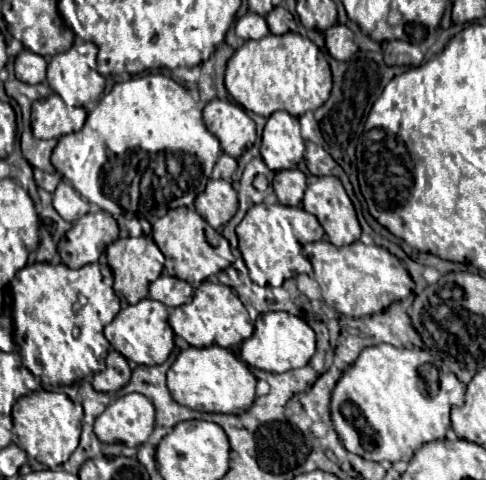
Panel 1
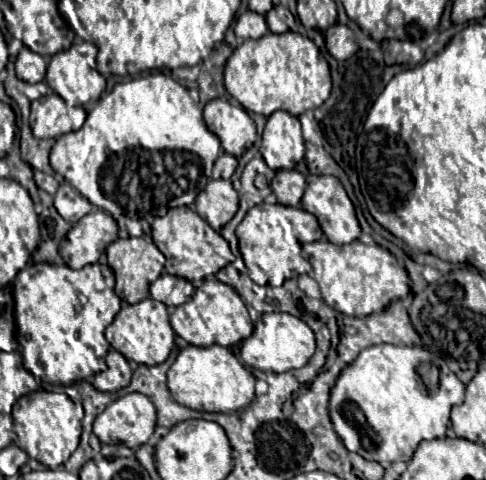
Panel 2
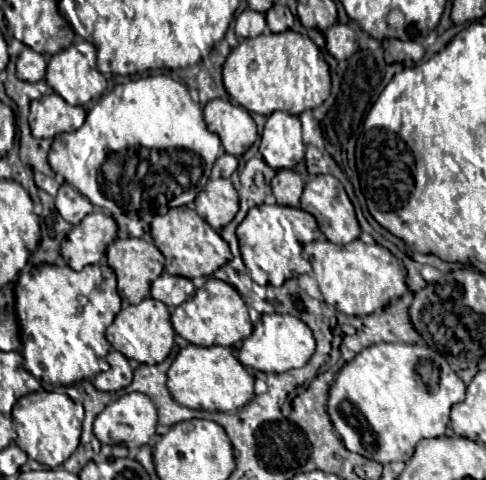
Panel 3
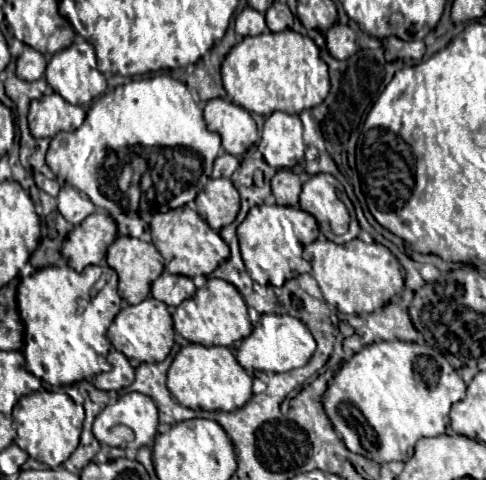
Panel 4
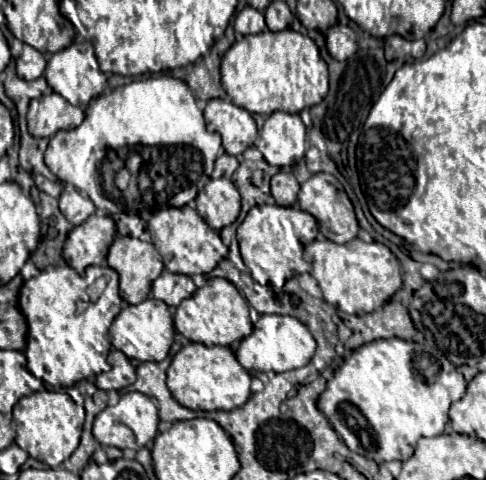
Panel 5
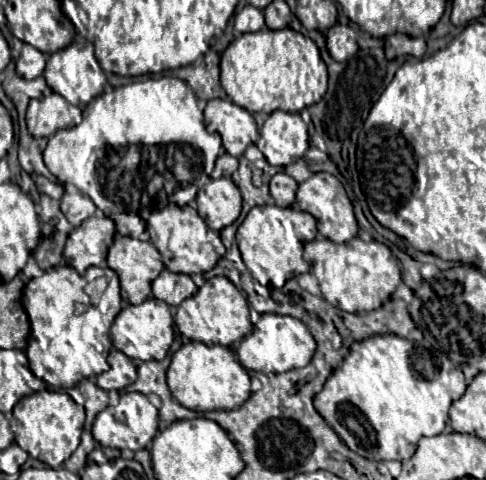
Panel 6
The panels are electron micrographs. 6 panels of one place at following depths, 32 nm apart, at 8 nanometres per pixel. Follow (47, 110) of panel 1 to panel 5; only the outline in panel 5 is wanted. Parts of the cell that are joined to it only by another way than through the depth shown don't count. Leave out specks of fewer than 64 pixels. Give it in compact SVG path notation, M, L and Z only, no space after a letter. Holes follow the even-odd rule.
M50 94L30 102L28 130L34 138L50 138L58 130L72 128L68 102L60 94Z

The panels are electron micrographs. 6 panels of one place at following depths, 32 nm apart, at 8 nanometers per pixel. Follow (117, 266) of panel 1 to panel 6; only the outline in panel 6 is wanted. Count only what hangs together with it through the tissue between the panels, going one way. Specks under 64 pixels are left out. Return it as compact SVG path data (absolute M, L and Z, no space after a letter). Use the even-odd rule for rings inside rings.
M118 236L108 252L108 266L118 274L122 298L128 304L142 304L152 294L152 280L164 270L160 252L150 244Z

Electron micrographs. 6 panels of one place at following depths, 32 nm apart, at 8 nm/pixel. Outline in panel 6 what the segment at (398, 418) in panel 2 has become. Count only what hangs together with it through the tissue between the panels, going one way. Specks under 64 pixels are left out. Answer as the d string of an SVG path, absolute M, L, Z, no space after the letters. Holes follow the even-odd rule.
M374 334L366 340L354 342L350 354L332 372L324 388L314 394L314 408L326 420L326 424L346 442L346 446L370 460L408 460L424 436L436 436L448 422L448 408L466 390L466 380L460 368L456 368L444 352L420 342L396 336Z

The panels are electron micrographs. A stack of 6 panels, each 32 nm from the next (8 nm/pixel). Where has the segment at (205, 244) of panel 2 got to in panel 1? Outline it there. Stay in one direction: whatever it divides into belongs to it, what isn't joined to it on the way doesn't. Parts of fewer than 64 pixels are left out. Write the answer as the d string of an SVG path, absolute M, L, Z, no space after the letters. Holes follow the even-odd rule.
M174 208L174 210L168 210L166 216L158 218L152 224L152 238L166 258L164 270L170 276L182 278L192 286L210 278L212 274L216 276L235 260L230 252L231 247L228 240L222 234L218 234L200 214L188 208Z

